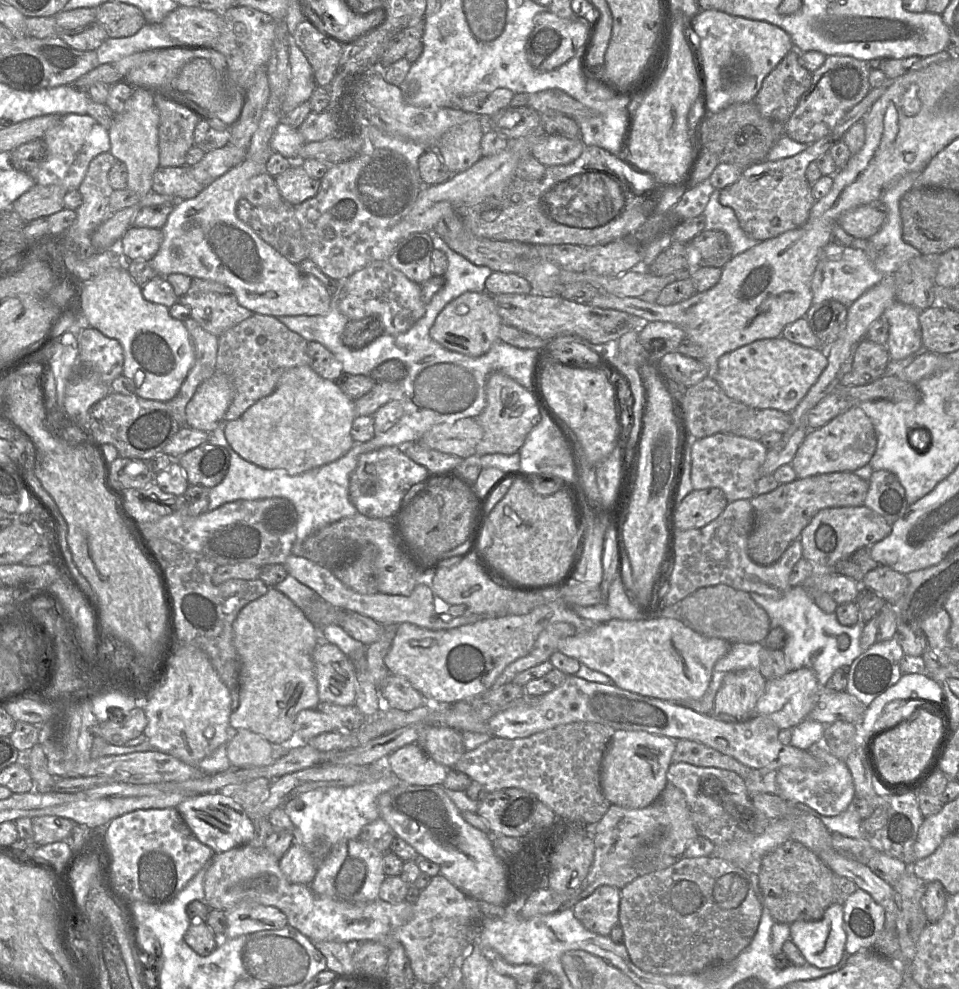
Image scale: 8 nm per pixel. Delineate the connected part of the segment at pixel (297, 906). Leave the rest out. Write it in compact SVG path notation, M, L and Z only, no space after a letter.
M248 844L214 854L205 875L204 893L204 903L210 909L227 911L243 900L274 906L287 916L290 926L311 941L384 943L387 935L410 920L414 908L414 904L406 900L391 904L378 899L354 905L319 896L310 885L289 882L280 869L279 859L265 847Z

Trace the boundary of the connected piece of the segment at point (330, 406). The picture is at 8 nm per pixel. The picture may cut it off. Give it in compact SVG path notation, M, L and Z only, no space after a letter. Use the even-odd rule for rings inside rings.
M310 365L287 370L275 390L258 400L243 415L224 423L228 443L244 460L264 469L281 469L289 475L299 475L334 462L348 453L355 444L351 428L355 419L355 401L335 383L319 376Z

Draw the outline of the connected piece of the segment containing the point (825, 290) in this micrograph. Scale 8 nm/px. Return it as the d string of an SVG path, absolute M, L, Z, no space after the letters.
M830 242L822 250L813 273L812 302L819 304L827 300L835 300L849 308L866 291L877 285L883 277L865 251Z

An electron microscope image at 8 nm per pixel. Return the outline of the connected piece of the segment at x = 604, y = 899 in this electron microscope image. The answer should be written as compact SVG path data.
M604 885L573 906L575 917L590 932L609 936L619 921L620 890Z

